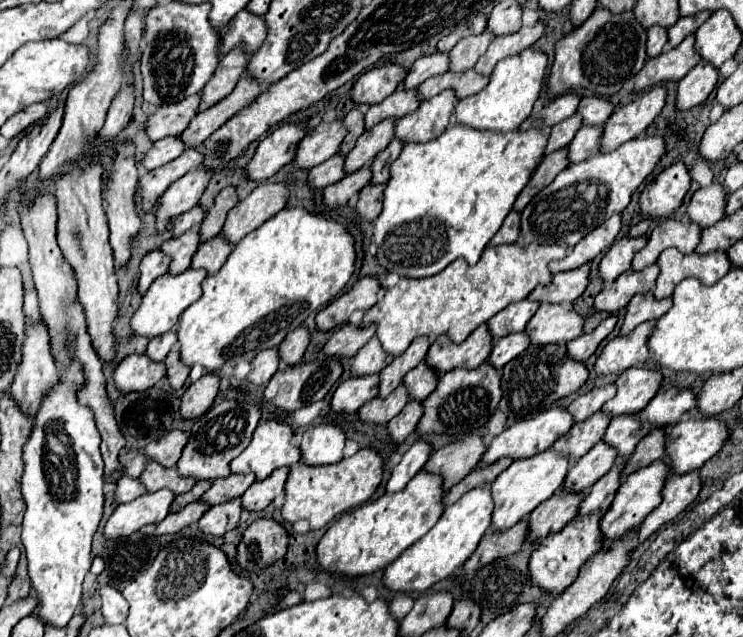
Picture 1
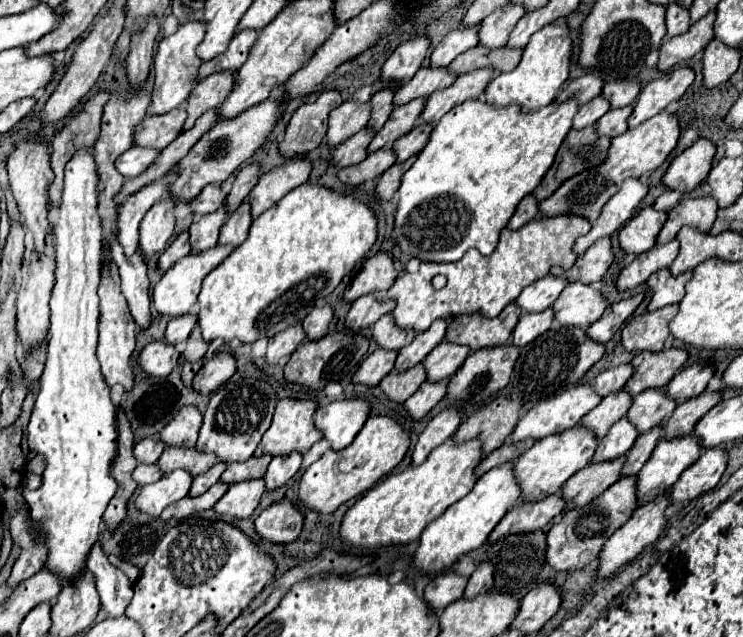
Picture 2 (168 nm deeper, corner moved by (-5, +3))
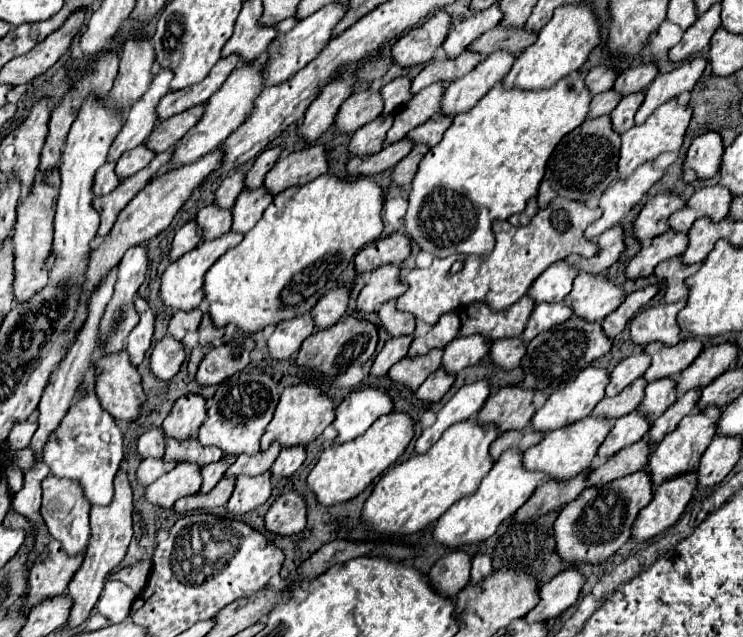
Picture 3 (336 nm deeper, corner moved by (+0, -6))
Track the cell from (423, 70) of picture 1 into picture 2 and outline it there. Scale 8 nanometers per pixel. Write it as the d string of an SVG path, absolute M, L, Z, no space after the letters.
M458 27L458 29L450 31L438 43L438 47L432 51L432 57L430 57L432 63L430 65L432 67L446 67L460 53L468 51L474 45L478 45L478 27Z

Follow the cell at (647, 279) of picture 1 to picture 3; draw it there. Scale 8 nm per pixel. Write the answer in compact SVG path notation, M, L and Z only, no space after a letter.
M665 232L659 238L643 244L643 248L637 252L637 256L627 264L625 276L629 280L647 278L653 274L657 264L671 260L675 256L681 256L685 252L685 248L687 248L687 234Z

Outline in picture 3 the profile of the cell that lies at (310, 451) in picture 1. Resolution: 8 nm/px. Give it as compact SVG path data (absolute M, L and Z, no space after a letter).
M361 388L351 392L337 408L333 428L337 430L335 444L343 444L361 436L379 416L391 412L389 396L377 388Z

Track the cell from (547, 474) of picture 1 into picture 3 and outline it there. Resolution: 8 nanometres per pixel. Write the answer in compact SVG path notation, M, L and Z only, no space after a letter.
M587 416L587 418L583 418L583 420L575 422L575 424L569 424L567 428L559 428L555 432L547 432L537 446L529 448L523 454L523 466L529 472L545 472L545 476L549 476L549 480L567 482L567 480L575 478L577 474L581 474L581 472L591 468L591 460L595 458L597 448L605 440L611 424L613 422L607 420L607 418Z

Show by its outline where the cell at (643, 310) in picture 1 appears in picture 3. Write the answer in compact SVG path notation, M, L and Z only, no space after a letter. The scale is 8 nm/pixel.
M671 258L671 260L663 262L663 264L659 264L655 268L655 278L659 278L659 282L665 286L663 302L673 304L673 302L679 302L681 298L685 298L687 296L685 278L689 278L697 270L699 270L699 264L685 266L681 262L681 258Z

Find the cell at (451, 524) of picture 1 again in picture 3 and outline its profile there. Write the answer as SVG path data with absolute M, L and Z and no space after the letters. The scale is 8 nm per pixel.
M507 450L503 452L503 456L493 464L493 468L489 470L489 474L483 478L483 482L479 484L479 490L469 496L463 498L459 502L455 502L435 524L433 528L433 540L449 550L457 550L465 544L477 544L487 540L489 536L495 534L497 526L511 514L515 514L533 494L533 490L537 488L537 484L543 480L545 476L539 472L527 472L523 470L521 464L521 454L517 450Z

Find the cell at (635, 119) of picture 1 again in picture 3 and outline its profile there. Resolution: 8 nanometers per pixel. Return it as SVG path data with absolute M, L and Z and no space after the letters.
M695 56L671 72L659 74L645 90L645 100L635 114L635 124L643 124L661 104L669 102L671 98L677 98L683 92L691 92L705 70L705 64L707 62L703 56Z

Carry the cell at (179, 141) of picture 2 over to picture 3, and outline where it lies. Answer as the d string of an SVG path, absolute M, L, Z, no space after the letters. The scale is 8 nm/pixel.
M169 148L167 152L157 154L147 168L143 168L143 170L139 170L137 174L129 176L127 180L123 180L123 182L119 184L119 188L115 188L111 194L97 196L97 198L95 198L95 210L97 210L99 216L101 216L99 234L107 234L107 232L113 228L113 224L115 224L119 212L133 200L133 196L135 196L139 190L145 188L145 184L155 176L155 172L157 172L159 168L163 168L167 162L171 162L173 152L175 152L175 148Z

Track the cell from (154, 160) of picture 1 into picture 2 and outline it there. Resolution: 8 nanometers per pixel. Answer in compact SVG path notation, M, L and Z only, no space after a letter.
M132 147L124 151L124 155L118 155L116 159L116 169L124 177L136 177L144 173L152 161L158 157L158 151L154 149L144 149L144 147Z

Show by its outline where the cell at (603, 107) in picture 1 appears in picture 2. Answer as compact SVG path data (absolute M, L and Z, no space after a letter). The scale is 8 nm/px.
M612 81L604 85L602 97L606 97L612 103L612 107L624 107L634 103L640 89L640 81Z

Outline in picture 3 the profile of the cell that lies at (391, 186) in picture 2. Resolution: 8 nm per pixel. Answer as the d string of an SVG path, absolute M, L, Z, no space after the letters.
M415 144L413 146L413 150L393 168L393 172L391 172L391 182L395 184L395 186L409 186L411 184L411 180L413 180L413 176L415 176L415 168L419 166L419 160L427 154L427 146L425 144Z

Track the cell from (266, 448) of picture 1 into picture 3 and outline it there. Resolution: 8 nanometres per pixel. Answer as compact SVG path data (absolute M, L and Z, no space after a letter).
M299 384L299 386L289 386L283 390L275 416L269 422L263 438L261 438L261 450L267 450L273 442L279 442L281 448L293 448L293 446L307 446L319 434L333 422L333 402L327 394L323 394L319 388L309 386L309 384Z

